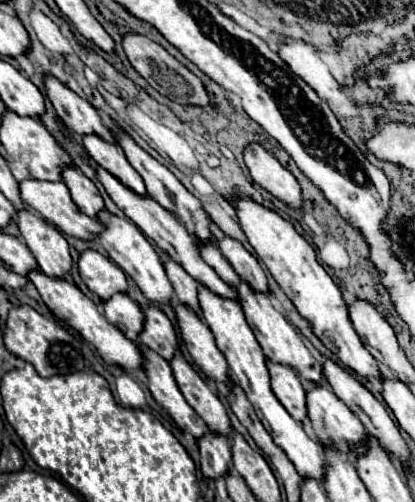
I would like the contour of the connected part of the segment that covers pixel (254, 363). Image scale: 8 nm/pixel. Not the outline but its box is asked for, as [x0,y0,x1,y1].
[199,286,327,482]

